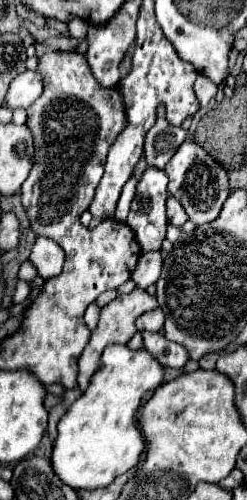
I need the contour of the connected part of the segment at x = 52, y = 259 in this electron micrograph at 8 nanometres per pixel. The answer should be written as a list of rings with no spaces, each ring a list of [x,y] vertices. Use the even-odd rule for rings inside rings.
[[[38,237],[28,261],[36,267],[36,271],[42,279],[48,279],[48,277],[56,277],[62,271],[64,253],[58,243],[54,243],[46,237]]]

